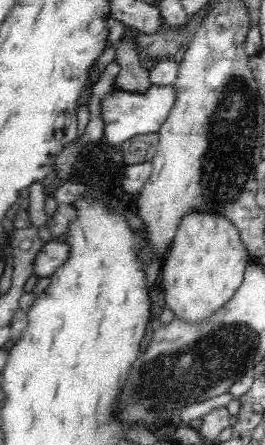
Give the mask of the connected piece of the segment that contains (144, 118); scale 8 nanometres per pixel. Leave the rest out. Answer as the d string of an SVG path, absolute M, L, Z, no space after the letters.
M152 84L144 93L129 93L123 89L110 91L102 98L100 104L105 141L109 146L122 146L132 136L157 133L164 120L167 120L175 99L176 92L173 86Z

